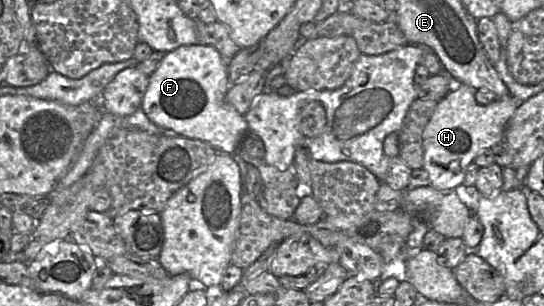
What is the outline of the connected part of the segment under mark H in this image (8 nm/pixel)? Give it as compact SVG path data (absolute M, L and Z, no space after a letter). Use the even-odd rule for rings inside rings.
M454 81L453 89L438 102L423 131L423 169L428 172L430 186L438 190L455 189L463 183L466 168L471 162L474 162L475 157L481 151L491 149L495 144L504 140L507 124L520 104L520 101L509 94L497 98L488 105L480 105L475 99L475 91L476 89L471 86L462 83L455 83ZM453 161L457 161L460 164L461 171L455 173L446 168Z

